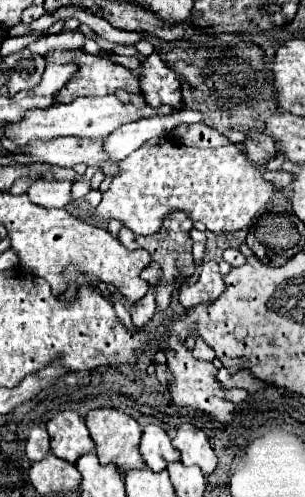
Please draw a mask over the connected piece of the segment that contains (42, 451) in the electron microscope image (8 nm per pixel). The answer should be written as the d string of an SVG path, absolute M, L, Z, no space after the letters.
M33 427L29 433L29 441L27 441L27 457L29 461L41 461L51 453L49 447L49 433L45 427Z

